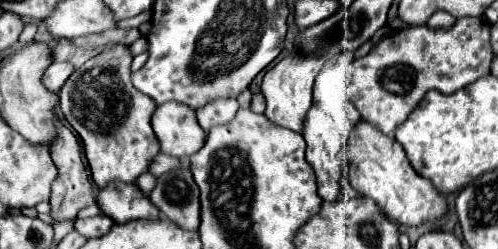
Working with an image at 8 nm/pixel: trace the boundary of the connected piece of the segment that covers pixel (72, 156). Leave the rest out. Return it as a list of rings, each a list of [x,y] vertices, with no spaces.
[[[57,122],[59,128],[59,136],[51,146],[51,158],[55,162],[55,166],[59,168],[59,176],[53,184],[53,194],[51,194],[51,216],[55,218],[55,222],[61,220],[69,220],[69,218],[77,218],[77,212],[85,206],[95,204],[93,200],[93,184],[89,182],[87,170],[83,166],[81,160],[81,150],[79,150],[79,142],[75,138],[75,134],[67,128],[63,128],[61,122]]]

